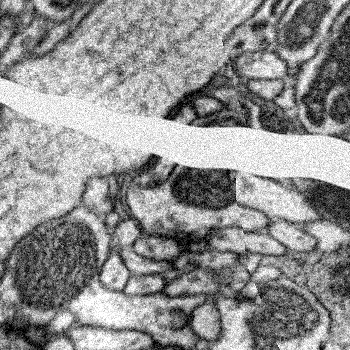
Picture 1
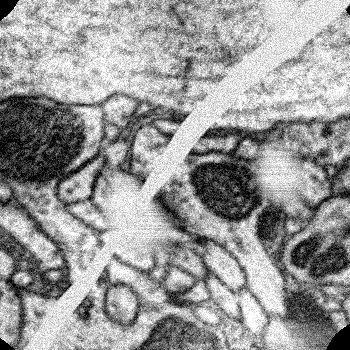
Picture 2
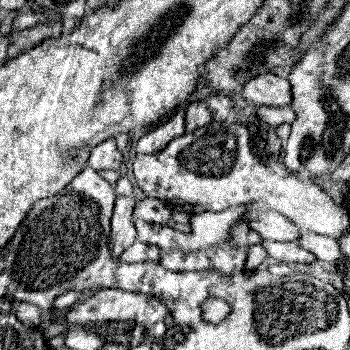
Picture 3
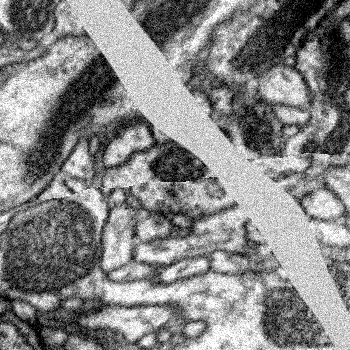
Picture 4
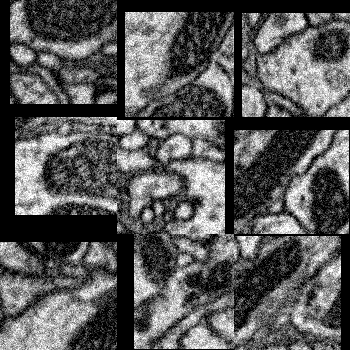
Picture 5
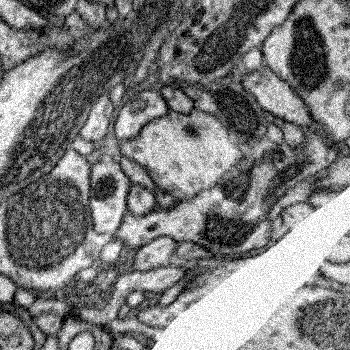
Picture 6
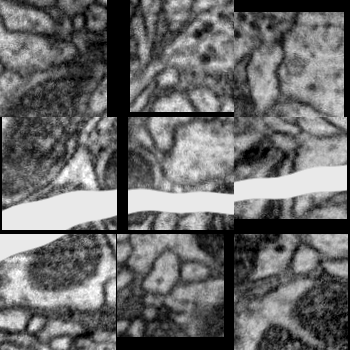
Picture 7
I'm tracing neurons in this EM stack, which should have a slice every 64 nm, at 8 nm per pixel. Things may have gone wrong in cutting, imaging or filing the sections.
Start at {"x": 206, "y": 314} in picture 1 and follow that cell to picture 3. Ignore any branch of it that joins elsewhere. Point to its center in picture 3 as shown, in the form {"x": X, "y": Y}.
{"x": 215, "y": 311}

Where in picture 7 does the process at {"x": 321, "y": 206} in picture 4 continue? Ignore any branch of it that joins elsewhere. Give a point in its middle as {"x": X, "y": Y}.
{"x": 338, "y": 239}

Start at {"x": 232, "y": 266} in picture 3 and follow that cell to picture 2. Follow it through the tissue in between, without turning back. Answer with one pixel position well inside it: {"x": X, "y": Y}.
{"x": 178, "y": 279}

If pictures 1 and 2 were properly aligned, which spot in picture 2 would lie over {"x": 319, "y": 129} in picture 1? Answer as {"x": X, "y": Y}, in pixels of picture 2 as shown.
{"x": 298, "y": 265}

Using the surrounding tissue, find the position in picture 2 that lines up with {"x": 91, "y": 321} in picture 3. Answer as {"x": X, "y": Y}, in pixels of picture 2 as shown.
{"x": 8, "y": 229}

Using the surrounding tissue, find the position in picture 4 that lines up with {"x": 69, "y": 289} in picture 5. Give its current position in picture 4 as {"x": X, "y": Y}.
{"x": 38, "y": 62}

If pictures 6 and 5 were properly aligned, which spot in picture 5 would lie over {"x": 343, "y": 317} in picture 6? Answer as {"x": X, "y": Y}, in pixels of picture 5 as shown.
{"x": 99, "y": 156}

